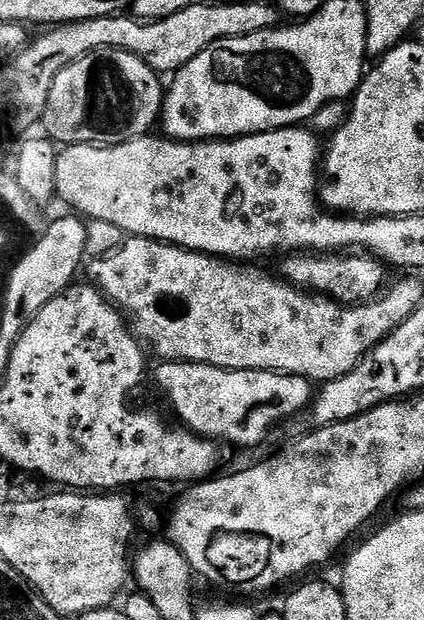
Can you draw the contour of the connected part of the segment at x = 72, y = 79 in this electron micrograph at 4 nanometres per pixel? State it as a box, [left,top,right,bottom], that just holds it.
[48,50,163,146]

